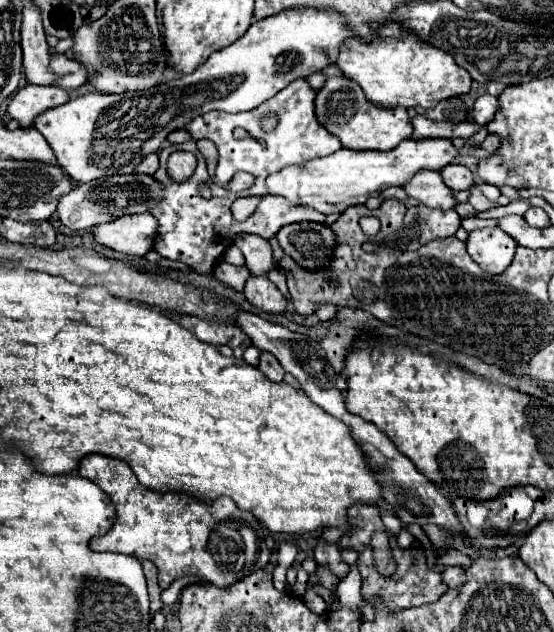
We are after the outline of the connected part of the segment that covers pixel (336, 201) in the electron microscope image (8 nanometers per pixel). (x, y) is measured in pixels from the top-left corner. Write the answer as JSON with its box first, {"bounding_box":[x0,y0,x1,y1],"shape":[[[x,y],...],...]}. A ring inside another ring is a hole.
{"bounding_box":[266,138,460,214],"shape":[[[428,138],[428,140],[404,140],[390,152],[370,152],[370,150],[350,150],[342,148],[336,154],[314,158],[302,166],[288,166],[272,176],[268,176],[266,186],[270,192],[284,196],[294,204],[310,206],[322,214],[338,214],[348,206],[364,204],[366,198],[378,196],[390,186],[404,186],[420,170],[442,170],[452,164],[460,152],[454,148],[452,140]]]}

